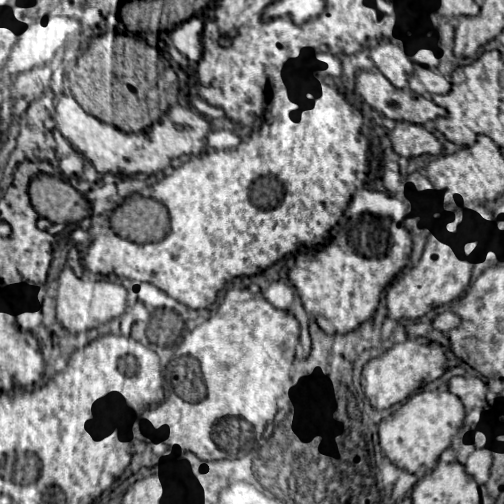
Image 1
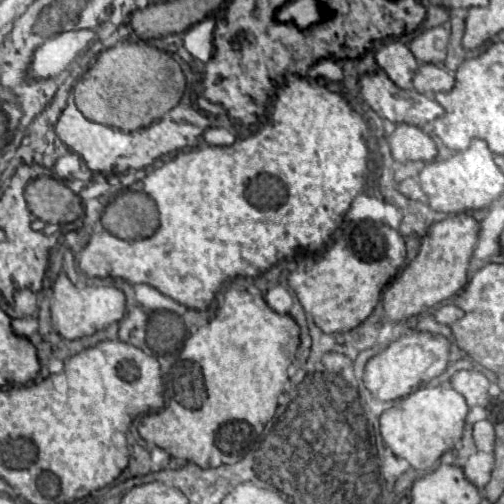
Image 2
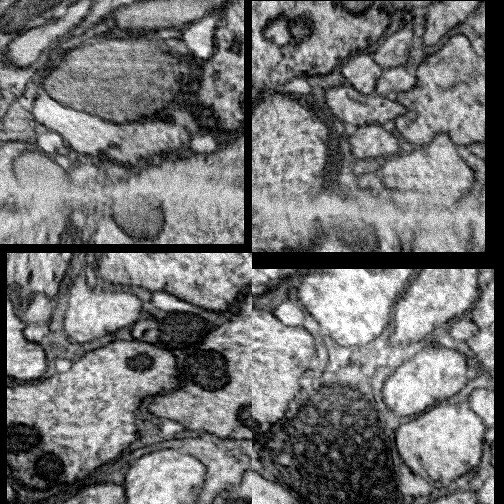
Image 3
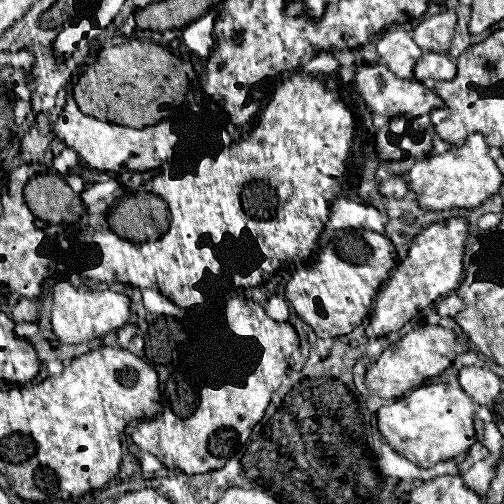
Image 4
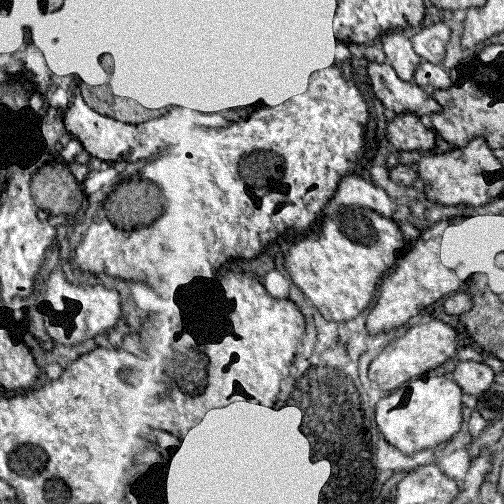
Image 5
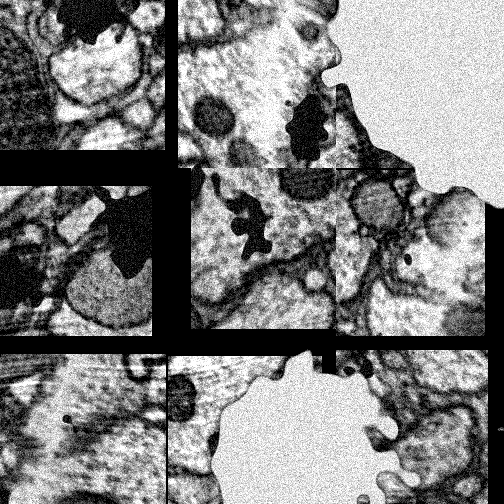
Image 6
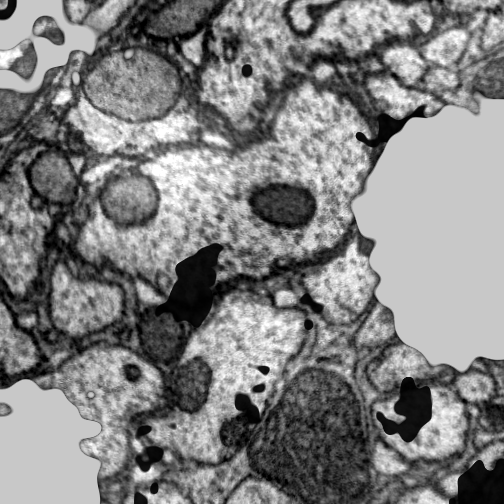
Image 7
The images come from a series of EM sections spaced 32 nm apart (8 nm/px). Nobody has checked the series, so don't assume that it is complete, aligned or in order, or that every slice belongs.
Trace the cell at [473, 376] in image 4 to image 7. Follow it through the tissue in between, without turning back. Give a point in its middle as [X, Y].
[473, 387]

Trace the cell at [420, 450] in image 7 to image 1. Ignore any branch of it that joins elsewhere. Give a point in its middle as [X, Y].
[421, 429]

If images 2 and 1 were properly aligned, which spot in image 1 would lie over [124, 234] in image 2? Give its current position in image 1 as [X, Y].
[133, 235]

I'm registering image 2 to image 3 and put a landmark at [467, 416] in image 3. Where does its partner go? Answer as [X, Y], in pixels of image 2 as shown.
[451, 396]

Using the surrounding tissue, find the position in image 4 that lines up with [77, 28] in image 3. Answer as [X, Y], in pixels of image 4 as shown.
[107, 28]

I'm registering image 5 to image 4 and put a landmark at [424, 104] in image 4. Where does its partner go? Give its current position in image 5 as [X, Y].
[425, 108]

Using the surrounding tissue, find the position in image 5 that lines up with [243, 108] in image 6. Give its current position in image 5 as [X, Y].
[59, 445]

